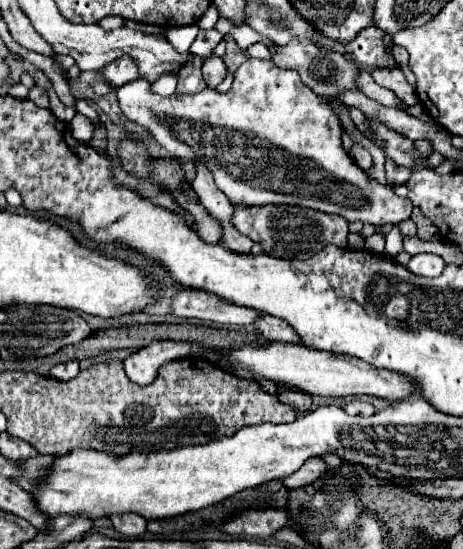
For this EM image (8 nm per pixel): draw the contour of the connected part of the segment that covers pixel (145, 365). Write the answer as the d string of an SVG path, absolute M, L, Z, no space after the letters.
M170 339L152 341L148 347L142 347L140 351L124 359L124 371L132 383L146 387L156 379L156 371L164 363L182 359L188 355L190 355L188 343L178 343Z

